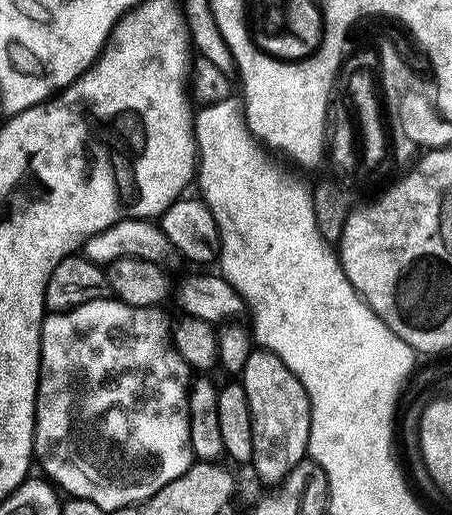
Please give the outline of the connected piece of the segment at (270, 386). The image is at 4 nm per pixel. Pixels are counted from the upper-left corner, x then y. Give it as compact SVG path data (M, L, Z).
M265 349L251 350L240 382L244 393L248 393L252 413L252 468L266 485L277 485L293 467L307 458L310 446L310 398L292 369L288 369L278 355Z

